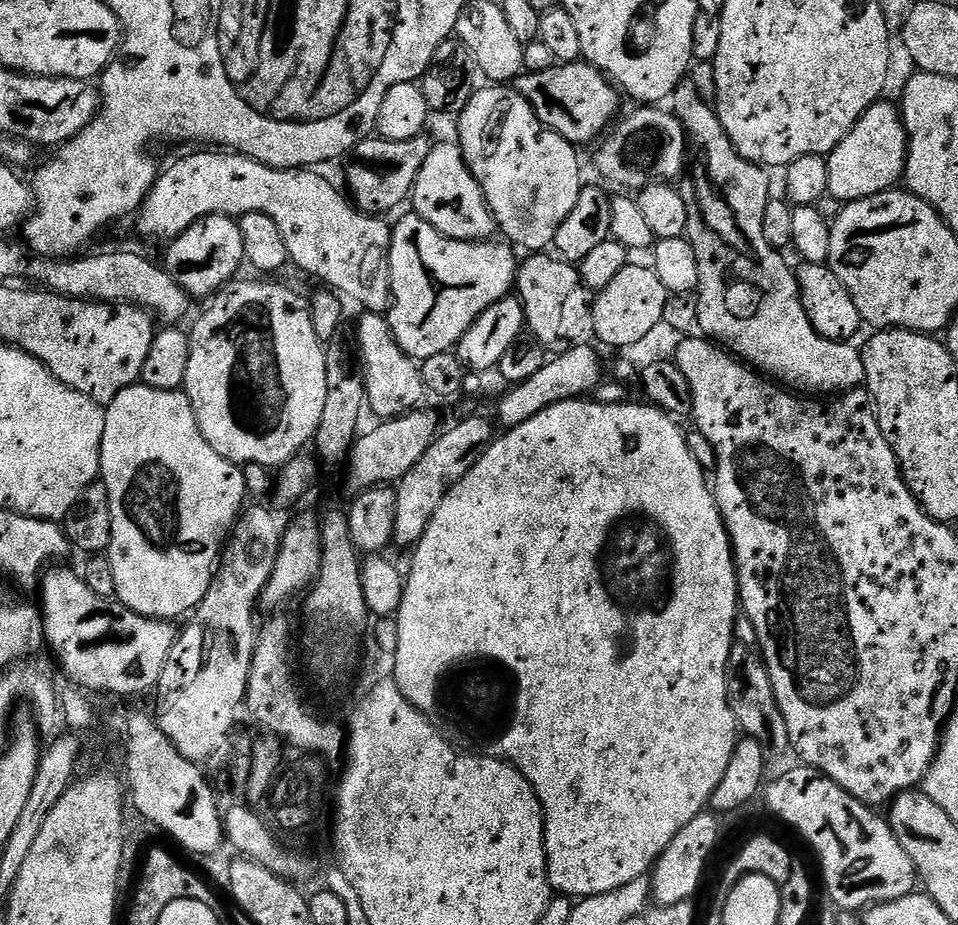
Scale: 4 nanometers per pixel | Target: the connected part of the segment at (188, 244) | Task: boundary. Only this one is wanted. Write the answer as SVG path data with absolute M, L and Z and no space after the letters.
M208 216L204 220L196 220L181 236L171 241L167 248L162 267L168 277L192 298L211 297L231 285L237 279L236 271L240 263L244 264L246 260L243 232L239 223L230 216Z

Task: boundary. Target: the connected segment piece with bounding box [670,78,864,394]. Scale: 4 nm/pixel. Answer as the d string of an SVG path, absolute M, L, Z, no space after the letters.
M690 78L684 79L676 87L670 97L670 108L684 127L691 147L700 148L700 157L696 161L693 159L690 164L692 193L686 196L690 217L686 236L692 242L700 275L696 301L699 331L704 331L701 333L707 339L723 346L753 369L775 378L781 385L808 394L839 394L861 387L864 384L864 357L861 349L857 345L855 348L852 342L824 340L813 332L810 318L806 318L806 310L800 301L793 265L788 265L784 261L787 259L766 242L760 219L764 217L770 199L768 191L772 184L768 181L769 173L761 165L752 164L736 153L715 107L701 98Z

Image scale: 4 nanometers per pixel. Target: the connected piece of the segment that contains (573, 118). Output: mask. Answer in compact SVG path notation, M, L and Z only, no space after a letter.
M587 62L557 63L550 70L524 72L516 77L514 87L518 95L530 102L534 114L544 123L544 127L566 138L573 146L588 144L592 139L595 141L603 137L621 111L622 96L617 85Z

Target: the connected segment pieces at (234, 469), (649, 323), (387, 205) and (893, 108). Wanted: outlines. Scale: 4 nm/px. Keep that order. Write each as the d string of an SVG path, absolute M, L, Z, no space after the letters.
M142 382L123 388L105 409L103 442L100 444L100 478L107 487L107 496L110 502L111 536L108 538L106 557L113 571L114 586L116 587L115 599L138 614L151 616L153 620L171 621L172 616L180 616L183 612L197 609L211 586L223 547L243 511L244 505L242 506L242 504L248 495L243 469L222 458L206 442L205 436L201 434L197 424L197 418L188 396L180 390L154 390L153 387L146 387Z
M629 262L626 267L618 274L618 278L614 278L614 282L610 282L610 286L606 286L595 297L592 306L592 332L604 344L609 344L615 350L621 350L629 347L632 342L636 342L640 338L646 336L654 326L664 322L663 310L669 297L666 286L662 286L662 282L658 278L655 268Z
M421 134L406 138L406 142L367 138L354 145L346 157L344 176L355 207L369 214L384 214L380 212L392 212L403 200L405 203L412 195L418 170L422 170L422 162L426 162L426 154L432 149L433 141L426 137Z
M884 103L869 106L850 134L828 153L828 195L843 202L861 200L895 189L901 183L904 164L908 161L908 132L899 107L895 103Z

